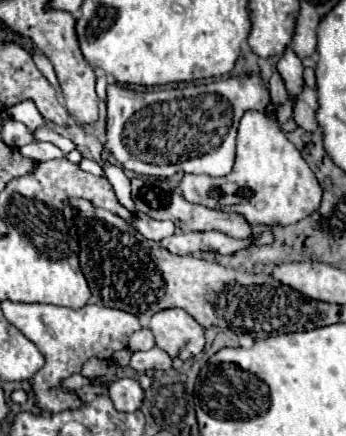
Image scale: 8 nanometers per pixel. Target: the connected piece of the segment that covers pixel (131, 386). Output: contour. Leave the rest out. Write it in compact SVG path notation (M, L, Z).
M116 378L108 386L108 396L112 398L116 410L136 412L144 400L144 390L136 378Z

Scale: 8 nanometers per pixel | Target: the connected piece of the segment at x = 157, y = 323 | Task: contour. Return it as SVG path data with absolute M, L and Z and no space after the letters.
M180 308L154 314L148 328L156 338L156 346L172 358L190 360L204 350L204 328Z

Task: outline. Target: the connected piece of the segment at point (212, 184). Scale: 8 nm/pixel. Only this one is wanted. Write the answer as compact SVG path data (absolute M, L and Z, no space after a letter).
M246 112L242 116L236 140L236 164L230 174L220 178L208 174L184 174L180 190L188 202L238 212L250 226L296 224L304 220L304 216L316 212L322 200L322 188L314 172L286 138L278 120L264 116L264 112Z

